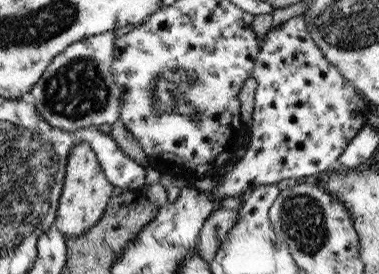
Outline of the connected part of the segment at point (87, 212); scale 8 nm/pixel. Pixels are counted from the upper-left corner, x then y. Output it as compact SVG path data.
M85 140L73 146L67 159L65 176L54 225L63 237L81 237L99 222L112 197L114 186L107 180L94 151Z

